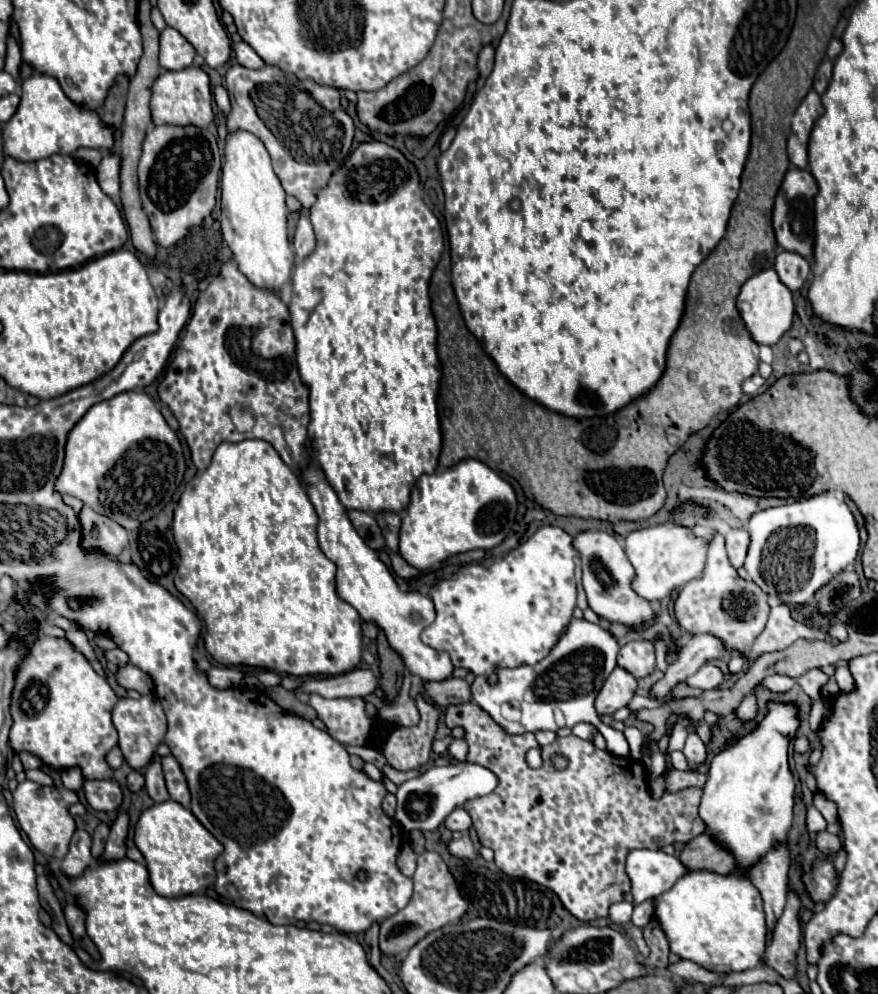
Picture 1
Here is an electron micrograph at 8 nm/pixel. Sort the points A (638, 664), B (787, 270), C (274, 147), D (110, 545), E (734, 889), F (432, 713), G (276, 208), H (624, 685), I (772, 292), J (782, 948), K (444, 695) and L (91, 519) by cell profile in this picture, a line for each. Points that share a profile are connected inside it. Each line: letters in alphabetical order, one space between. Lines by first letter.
A
B
C
D L
E
F
G
H
I
J
K

